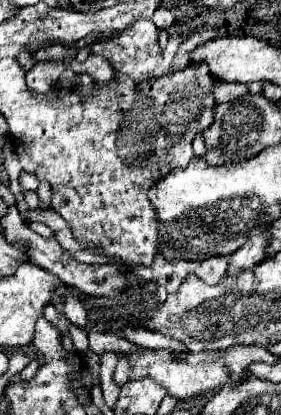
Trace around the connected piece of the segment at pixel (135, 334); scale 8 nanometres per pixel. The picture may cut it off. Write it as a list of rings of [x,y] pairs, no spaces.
[[[124,329],[122,335],[134,343],[134,345],[144,345],[144,347],[172,347],[172,349],[182,349],[182,351],[188,351],[180,341],[176,339],[168,339],[164,337],[162,333],[154,333],[154,331],[148,331],[148,329]]]

